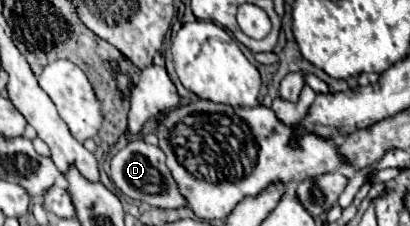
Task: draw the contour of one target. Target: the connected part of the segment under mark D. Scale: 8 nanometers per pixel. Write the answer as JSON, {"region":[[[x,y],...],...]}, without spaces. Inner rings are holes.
{"region":[[[134,139],[130,141],[124,149],[120,149],[114,157],[112,157],[112,171],[110,177],[114,181],[114,185],[128,197],[148,203],[152,207],[160,207],[160,209],[180,209],[186,207],[184,195],[180,193],[172,173],[168,173],[166,161],[164,161],[164,151],[160,147],[148,145],[142,139]]]}

